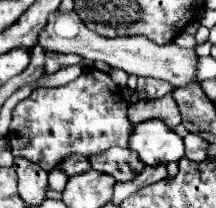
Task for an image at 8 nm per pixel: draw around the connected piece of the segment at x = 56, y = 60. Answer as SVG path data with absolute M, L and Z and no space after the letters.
M46 53L46 73L54 73L62 67L80 63L80 57L76 55L60 55L60 53Z

